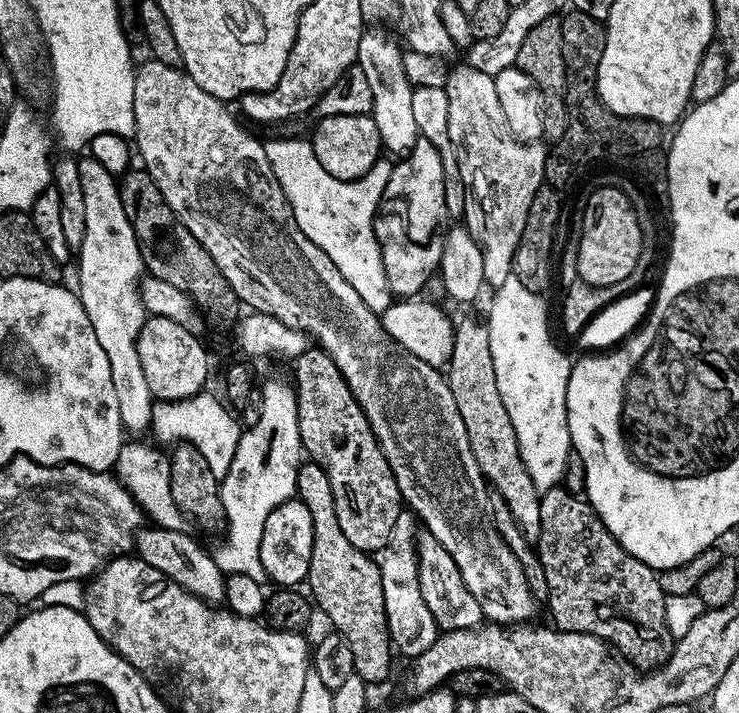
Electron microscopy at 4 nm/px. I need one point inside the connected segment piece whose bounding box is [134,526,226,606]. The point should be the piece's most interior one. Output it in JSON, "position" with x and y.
{"position":[185,561]}

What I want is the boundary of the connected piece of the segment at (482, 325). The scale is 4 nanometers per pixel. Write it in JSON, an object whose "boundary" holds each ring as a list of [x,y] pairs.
{"boundary":[[[483,319],[464,320],[455,325],[456,338],[452,359],[446,365],[446,379],[454,394],[454,402],[458,402],[458,414],[462,414],[462,422],[466,422],[466,434],[470,438],[470,450],[474,450],[474,458],[482,470],[489,485],[506,500],[510,514],[517,520],[528,542],[539,541],[540,538],[540,498],[542,493],[534,486],[534,478],[526,470],[522,462],[522,454],[518,450],[518,438],[514,434],[514,426],[510,422],[510,414],[506,414],[506,406],[502,402],[502,394],[498,394],[498,378],[494,378],[494,357],[490,355],[490,334],[488,325]]]}

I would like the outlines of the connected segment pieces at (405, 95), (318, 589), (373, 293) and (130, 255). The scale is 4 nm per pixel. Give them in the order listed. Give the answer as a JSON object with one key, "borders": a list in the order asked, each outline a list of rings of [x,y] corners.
{"borders":[[[[380,26],[369,27],[358,42],[358,54],[356,55],[356,63],[362,66],[362,70],[366,74],[366,79],[370,81],[370,94],[374,94],[374,106],[372,107],[372,121],[374,126],[378,126],[378,134],[380,135],[381,145],[385,149],[388,148],[393,152],[393,157],[403,157],[414,146],[414,142],[420,139],[420,131],[418,125],[414,122],[414,98],[412,97],[413,84],[406,78],[406,70],[404,69],[404,52],[400,44],[385,29]]],[[[304,462],[297,468],[296,496],[306,506],[306,510],[310,510],[310,519],[314,521],[314,550],[310,554],[307,591],[315,607],[319,611],[321,608],[328,615],[328,620],[332,623],[329,625],[340,632],[342,638],[346,638],[346,642],[350,642],[350,650],[354,653],[356,675],[361,676],[369,686],[380,684],[391,674],[392,656],[394,657],[392,637],[388,634],[388,619],[382,598],[380,565],[369,553],[358,550],[358,546],[354,546],[354,542],[350,542],[346,534],[342,534],[342,526],[338,526],[338,510],[334,508],[334,490],[330,490],[330,478],[326,478],[326,470],[321,464]]],[[[275,138],[264,144],[266,158],[278,178],[278,186],[288,199],[294,222],[338,266],[342,278],[358,290],[358,298],[378,314],[383,314],[394,303],[386,282],[386,270],[382,266],[380,244],[372,225],[376,207],[384,193],[386,182],[392,173],[392,164],[387,159],[377,160],[376,165],[358,180],[339,180],[330,175],[318,162],[311,143],[301,138]]],[[[91,158],[79,161],[78,174],[82,178],[82,195],[86,201],[86,238],[82,238],[82,246],[78,249],[78,295],[94,326],[94,334],[98,334],[98,343],[106,350],[106,358],[110,358],[110,378],[114,378],[114,394],[118,394],[120,423],[125,433],[147,433],[152,427],[154,397],[150,386],[146,386],[146,374],[142,374],[139,346],[146,319],[139,286],[146,269],[130,218],[126,218],[126,210],[122,210],[117,177]]]]}

